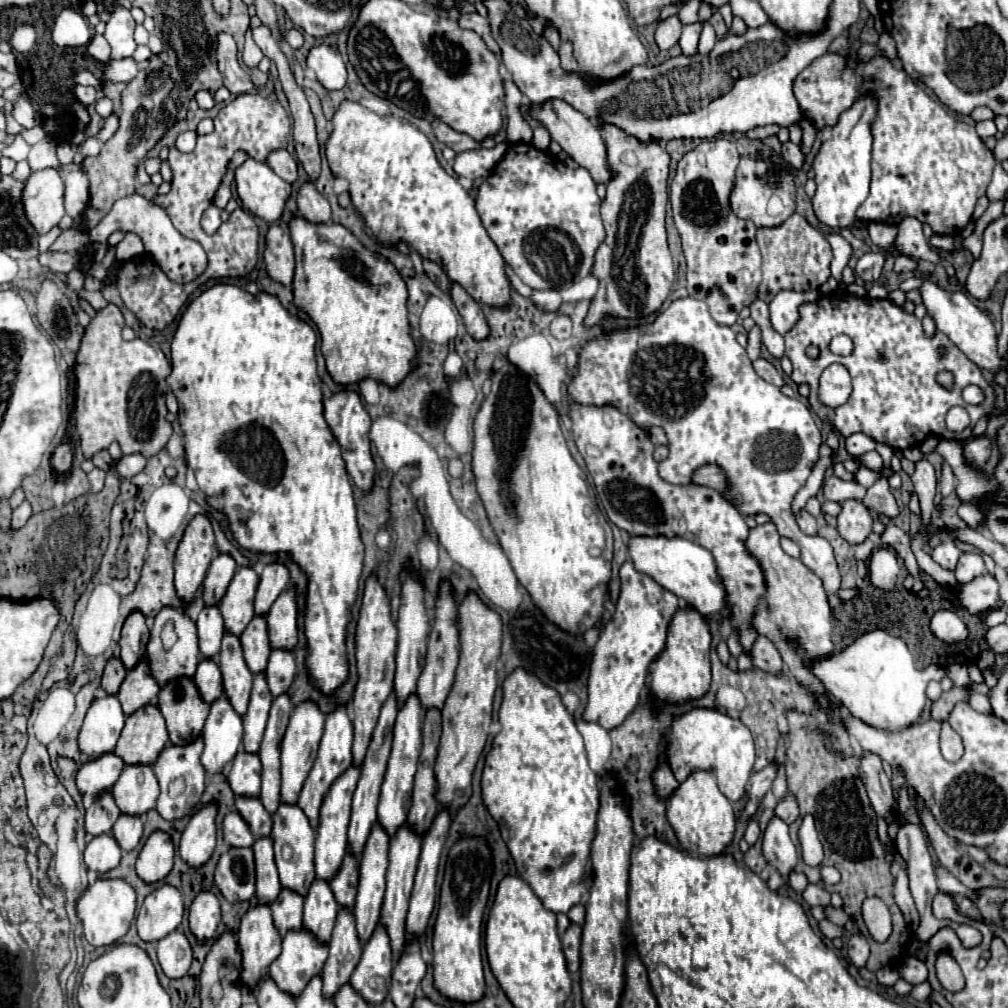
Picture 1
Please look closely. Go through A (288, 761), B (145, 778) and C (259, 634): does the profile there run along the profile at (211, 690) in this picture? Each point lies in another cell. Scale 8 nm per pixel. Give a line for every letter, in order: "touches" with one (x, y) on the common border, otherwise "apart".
A: apart
B: apart
C: apart

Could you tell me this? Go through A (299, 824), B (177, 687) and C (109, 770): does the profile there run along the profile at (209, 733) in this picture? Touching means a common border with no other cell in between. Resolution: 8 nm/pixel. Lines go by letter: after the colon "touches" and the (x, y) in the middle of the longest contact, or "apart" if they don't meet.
A: apart
B: touches (205, 719)
C: apart

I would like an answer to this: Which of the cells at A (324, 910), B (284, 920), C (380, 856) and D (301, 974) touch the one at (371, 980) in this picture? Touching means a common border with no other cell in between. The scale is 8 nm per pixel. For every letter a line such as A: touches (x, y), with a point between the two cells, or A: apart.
A: apart
B: apart
C: touches (372, 931)
D: apart

